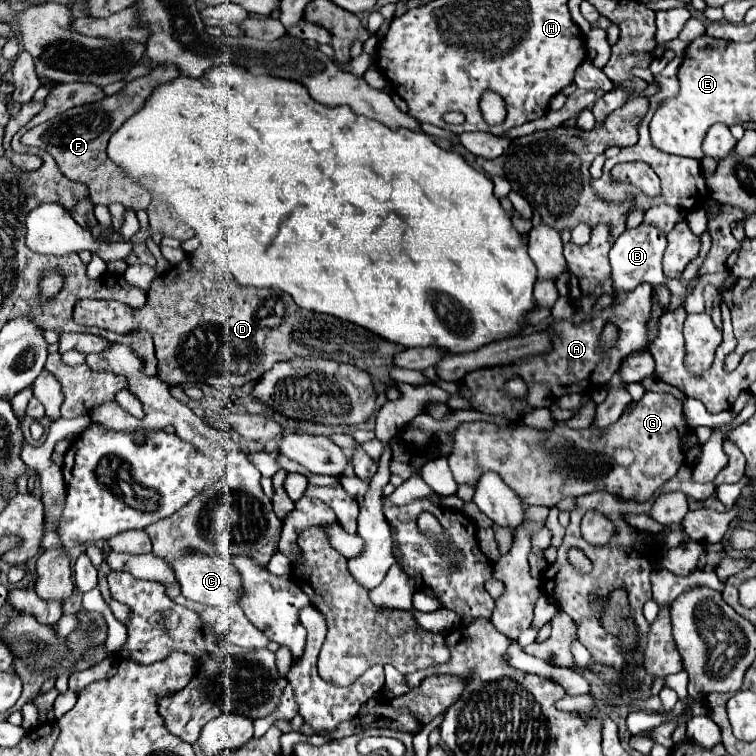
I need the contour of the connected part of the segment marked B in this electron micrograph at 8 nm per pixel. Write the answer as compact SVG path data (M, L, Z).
M642 222L638 228L632 230L624 230L614 248L610 250L610 264L612 264L612 278L616 282L618 288L622 290L632 290L636 288L640 282L648 282L648 284L667 284L673 295L679 295L683 299L683 305L686 301L686 286L682 279L668 278L662 272L662 256L666 250L666 234L656 228L654 224L646 224Z

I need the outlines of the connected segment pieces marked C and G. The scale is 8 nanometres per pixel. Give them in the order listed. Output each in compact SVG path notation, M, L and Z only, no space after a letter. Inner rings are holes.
M182 554L174 562L174 574L182 586L182 596L206 606L220 608L220 606L238 604L244 594L242 576L228 558L210 558L204 554Z
M646 392L642 400L634 402L620 416L616 428L612 424L600 432L598 428L572 430L566 424L556 424L554 430L532 430L518 424L466 422L456 430L456 446L448 456L448 464L454 480L472 488L476 488L484 472L498 472L528 506L552 508L562 498L576 498L598 490L644 502L678 472L684 462L680 442L688 430L678 398Z

